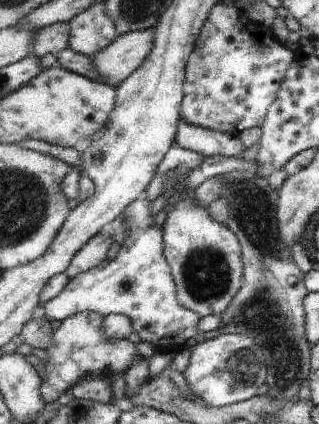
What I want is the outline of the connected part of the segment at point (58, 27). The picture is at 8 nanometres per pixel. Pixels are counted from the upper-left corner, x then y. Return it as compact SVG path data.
M57 23L34 32L31 54L36 57L58 54L69 48L70 32L67 23Z

